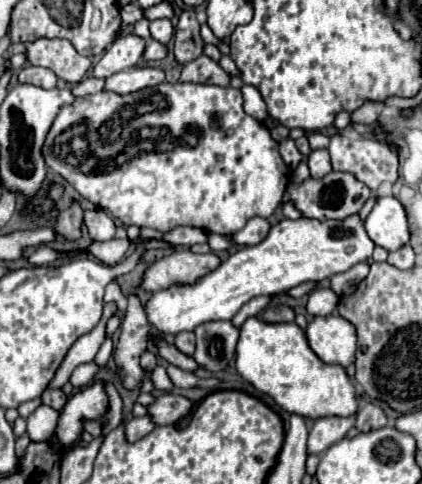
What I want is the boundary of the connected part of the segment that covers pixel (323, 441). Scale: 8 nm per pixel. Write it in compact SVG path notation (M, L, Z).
M321 417L315 421L313 429L309 431L307 453L321 455L327 447L341 441L347 431L355 425L355 417Z

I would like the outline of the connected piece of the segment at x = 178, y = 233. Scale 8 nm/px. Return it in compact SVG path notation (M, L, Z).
M177 227L169 233L165 233L163 239L173 243L173 245L191 247L193 243L207 243L207 233L203 229L197 229L197 227Z

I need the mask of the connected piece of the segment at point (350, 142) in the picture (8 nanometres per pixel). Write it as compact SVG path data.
M333 135L331 145L329 145L329 155L331 155L331 165L335 171L347 171L347 173L355 175L355 179L365 183L371 191L375 191L385 181L395 183L399 179L399 157L385 143L377 143L373 139L357 139L355 141L349 137Z

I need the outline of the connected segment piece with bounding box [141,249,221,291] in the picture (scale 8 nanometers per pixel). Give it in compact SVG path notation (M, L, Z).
M181 249L161 261L155 261L145 271L141 287L147 291L161 291L163 287L171 287L171 283L197 283L219 263L221 259L215 253L197 255L189 249Z

